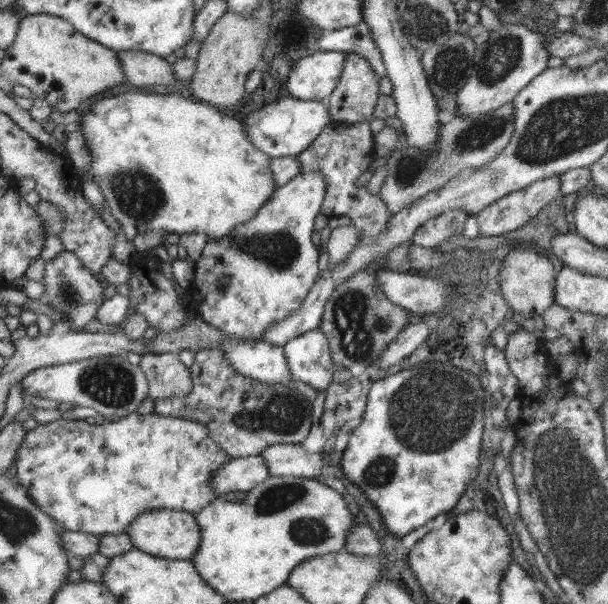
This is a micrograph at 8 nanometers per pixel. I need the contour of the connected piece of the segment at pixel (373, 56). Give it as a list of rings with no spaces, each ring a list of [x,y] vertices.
[[[364,21],[340,30],[324,30],[322,37],[316,41],[316,45],[318,52],[340,51],[347,53],[352,51],[352,53],[358,53],[360,57],[364,57],[370,63],[371,68],[380,79],[387,76],[380,51],[372,38],[372,30]]]

